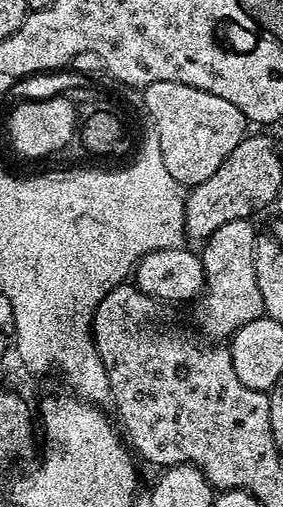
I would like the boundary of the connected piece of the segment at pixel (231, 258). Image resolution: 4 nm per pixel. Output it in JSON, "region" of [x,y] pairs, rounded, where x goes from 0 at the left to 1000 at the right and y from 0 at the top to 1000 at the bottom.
{"region":[[[880,432],[820,434],[728,467],[707,507],[724,544],[717,580],[696,594],[693,631],[756,667],[802,669],[880,631],[929,621],[933,594],[898,558],[898,469],[905,452]]]}

